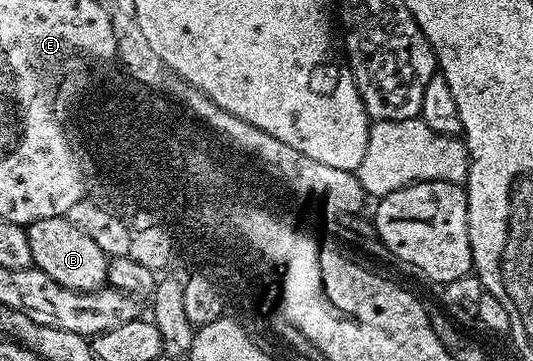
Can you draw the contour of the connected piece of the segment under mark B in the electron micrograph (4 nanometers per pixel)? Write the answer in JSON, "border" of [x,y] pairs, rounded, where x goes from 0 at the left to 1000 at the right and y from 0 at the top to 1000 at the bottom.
{"border":[[[128,601],[66,609],[51,634],[62,737],[81,751],[96,776],[135,803],[188,803],[199,789],[205,715],[186,687],[186,676],[178,676],[178,665],[163,654],[163,643],[141,632]]]}

